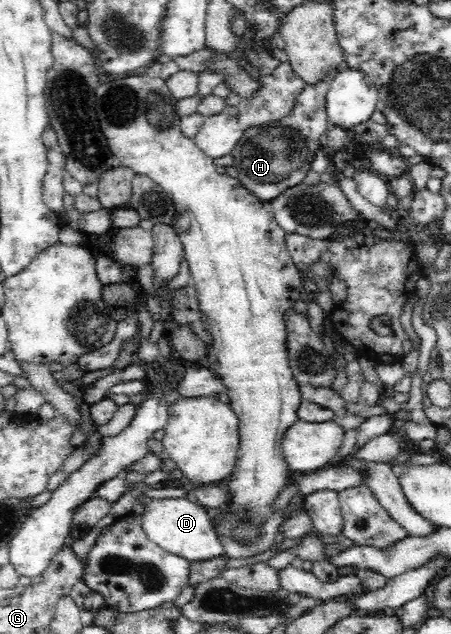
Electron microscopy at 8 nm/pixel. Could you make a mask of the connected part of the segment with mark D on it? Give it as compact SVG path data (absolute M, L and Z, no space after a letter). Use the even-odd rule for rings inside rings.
M191 498L153 499L145 505L142 528L150 542L171 554L186 558L191 563L211 560L217 556L226 556L225 548L221 545L212 526L212 514L213 512L194 503Z

